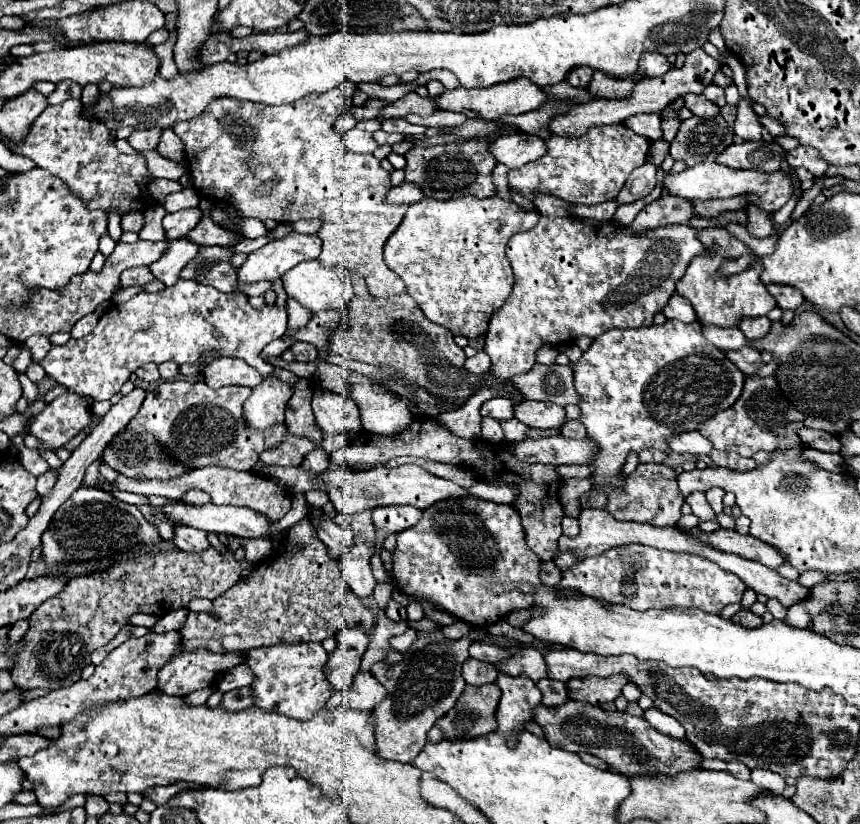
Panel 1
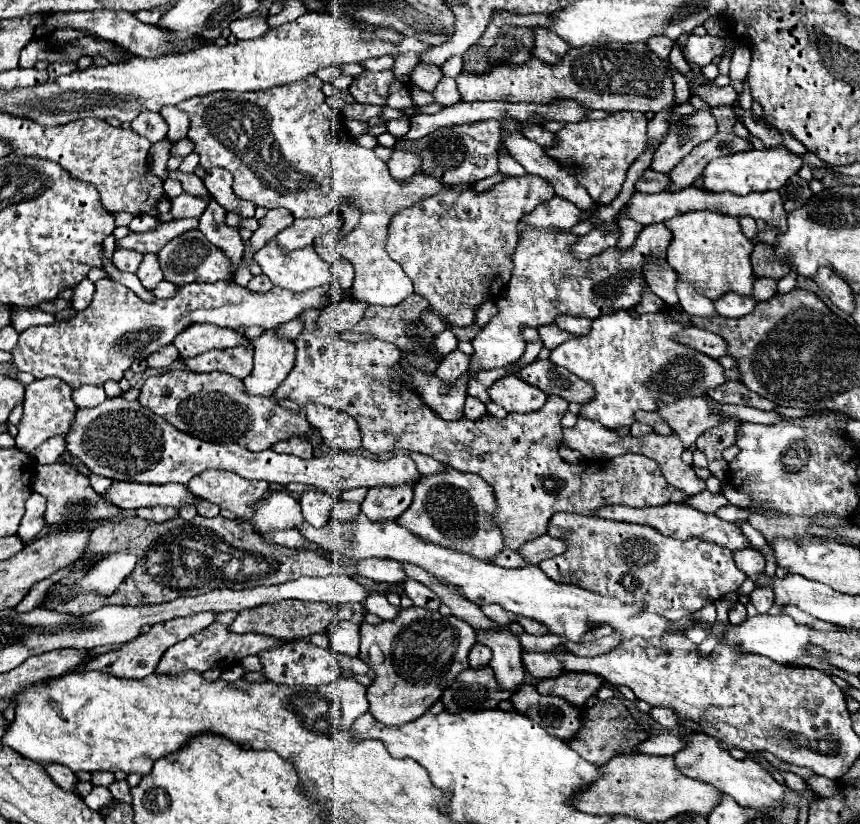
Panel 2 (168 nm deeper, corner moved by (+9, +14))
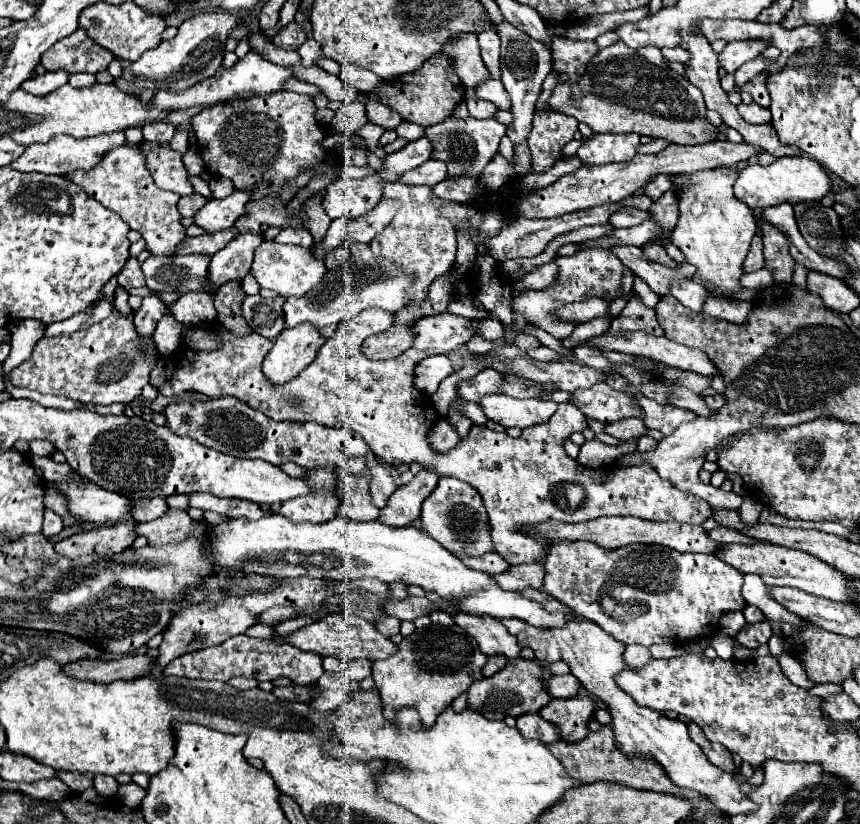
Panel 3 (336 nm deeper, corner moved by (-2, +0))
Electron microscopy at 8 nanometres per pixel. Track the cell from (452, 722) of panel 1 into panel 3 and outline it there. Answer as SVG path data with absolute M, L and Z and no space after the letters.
M515 660L515 664L507 664L507 668L503 668L495 676L471 684L467 690L467 704L471 710L479 712L489 720L503 720L505 716L517 718L521 714L539 712L539 708L543 708L551 700L543 684L545 682L541 666L537 666L533 660Z

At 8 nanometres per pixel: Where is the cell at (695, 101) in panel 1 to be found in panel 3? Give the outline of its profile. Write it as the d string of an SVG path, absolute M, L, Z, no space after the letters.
M741 102L741 104L737 106L737 110L739 110L739 114L743 116L743 120L747 120L747 122L751 122L751 124L767 124L767 122L771 120L771 112L769 112L767 108L761 108L761 106L755 104L755 102L751 102L751 104Z

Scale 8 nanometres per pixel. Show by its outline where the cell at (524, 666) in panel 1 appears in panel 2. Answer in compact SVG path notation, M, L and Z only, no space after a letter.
M522 652L524 666L536 680L546 680L564 674L564 666L556 654L542 654L542 652Z

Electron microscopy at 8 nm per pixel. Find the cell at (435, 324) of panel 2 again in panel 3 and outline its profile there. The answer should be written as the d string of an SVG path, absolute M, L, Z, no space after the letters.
M367 308L359 316L345 320L337 326L337 332L333 338L329 338L321 350L317 352L315 360L299 374L295 380L289 380L283 386L273 386L261 372L261 364L265 354L271 350L271 340L263 338L261 334L251 336L227 336L221 326L217 330L221 332L223 346L215 352L193 352L187 348L179 348L173 356L177 362L175 376L165 382L159 392L165 396L179 396L185 390L203 392L209 398L213 396L239 396L239 400L245 400L251 408L261 410L263 414L271 416L273 420L281 422L317 422L323 426L335 426L335 428L351 428L363 436L367 446L375 452L379 460L391 466L401 464L421 464L423 468L435 472L437 476L451 476L457 480L463 480L471 484L485 502L489 522L491 522L491 540L495 544L495 550L511 564L527 564L527 562L541 562L549 556L551 542L545 538L533 536L527 532L527 526L539 526L547 520L559 520L559 522L585 522L599 516L637 516L643 520L653 522L665 522L665 520L677 520L687 524L703 524L711 514L711 506L705 500L699 500L695 496L687 496L679 490L675 490L673 484L667 484L667 480L659 478L659 474L653 468L647 468L645 464L629 466L629 468L617 468L617 466L603 466L603 470L583 468L577 460L571 460L565 452L565 440L573 432L581 432L587 428L587 420L583 420L583 414L573 404L559 404L557 412L543 424L531 426L523 430L521 438L511 438L505 432L491 430L487 426L473 426L469 434L449 452L435 452L427 440L429 428L437 420L437 412L431 404L431 398L423 392L419 392L413 386L413 368L423 358L433 354L449 354L451 350L467 344L475 336L473 320L463 318L451 312L443 312L437 316L429 316L423 320L417 320L415 324L415 344L411 350L403 352L401 356L393 360L369 360L361 354L361 342L369 335L388 330L393 322L393 312L379 310L379 308Z

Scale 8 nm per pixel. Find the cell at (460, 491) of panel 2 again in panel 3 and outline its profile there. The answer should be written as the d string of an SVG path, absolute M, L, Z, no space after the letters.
M439 478L435 492L431 492L431 496L423 502L421 530L459 556L483 556L487 552L495 552L483 498L473 486L455 478Z

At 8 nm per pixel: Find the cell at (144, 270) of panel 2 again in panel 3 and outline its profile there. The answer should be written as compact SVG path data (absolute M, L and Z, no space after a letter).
M159 294L145 296L141 308L135 312L135 326L139 328L139 334L151 336L157 320L165 314L165 310L167 310L167 306L165 306L165 302L161 300Z

